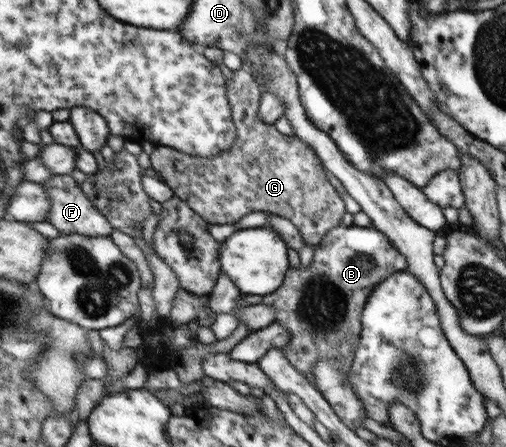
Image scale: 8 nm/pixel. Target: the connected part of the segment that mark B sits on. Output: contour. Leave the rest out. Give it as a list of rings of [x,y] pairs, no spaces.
[[[353,224],[332,228],[315,246],[313,254],[313,262],[307,268],[302,265],[297,268],[290,267],[285,273],[282,285],[275,293],[263,296],[261,304],[268,305],[275,313],[273,323],[279,323],[288,330],[291,340],[288,346],[282,348],[290,365],[318,390],[315,375],[311,372],[315,363],[321,357],[333,357],[337,361],[337,367],[341,367],[348,374],[361,334],[359,317],[365,302],[376,285],[389,275],[405,270],[406,260],[381,231],[374,227],[360,227]]]

